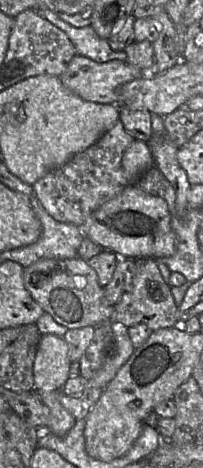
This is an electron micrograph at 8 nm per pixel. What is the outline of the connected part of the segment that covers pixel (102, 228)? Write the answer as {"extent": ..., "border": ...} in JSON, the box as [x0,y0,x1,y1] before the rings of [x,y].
{"extent":[82,184,177,258],"border":[[[129,184],[120,194],[93,211],[85,221],[82,231],[103,249],[122,258],[164,258],[173,255],[177,249],[171,220],[172,215],[164,198],[147,194]]]}

